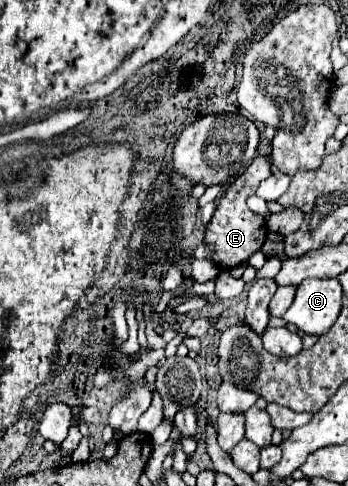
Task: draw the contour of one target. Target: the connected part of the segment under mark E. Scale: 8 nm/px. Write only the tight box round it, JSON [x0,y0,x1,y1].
[205,157,271,269]

